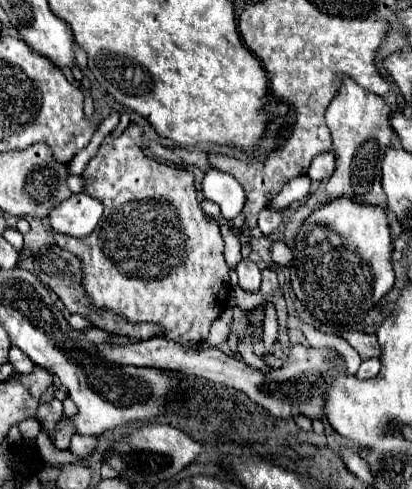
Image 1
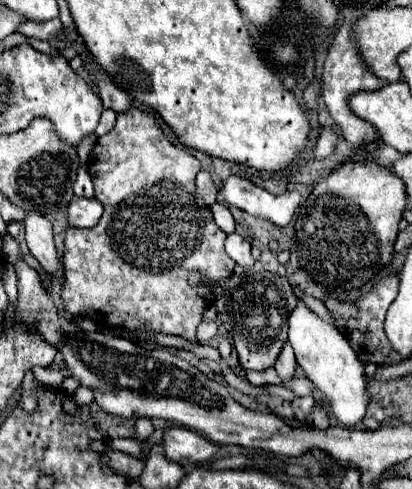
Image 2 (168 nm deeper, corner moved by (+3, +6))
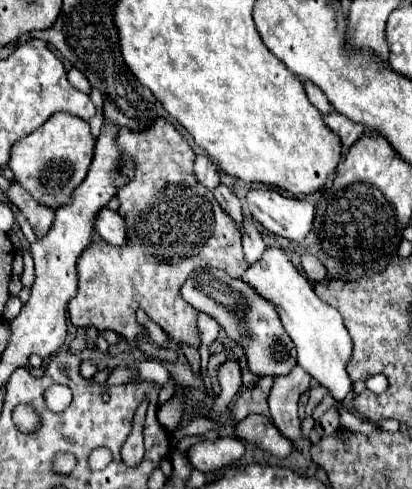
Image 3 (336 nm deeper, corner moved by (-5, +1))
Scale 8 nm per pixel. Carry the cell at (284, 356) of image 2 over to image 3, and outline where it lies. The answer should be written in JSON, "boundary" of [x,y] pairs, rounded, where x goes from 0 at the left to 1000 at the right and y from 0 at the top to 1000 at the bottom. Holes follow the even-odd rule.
{"boundary":[[[718,748],[709,765],[665,773],[665,789],[650,814],[655,847],[665,855],[665,871],[699,896],[728,896],[728,855],[723,855],[723,814],[733,802],[752,798],[757,769],[733,748]]]}

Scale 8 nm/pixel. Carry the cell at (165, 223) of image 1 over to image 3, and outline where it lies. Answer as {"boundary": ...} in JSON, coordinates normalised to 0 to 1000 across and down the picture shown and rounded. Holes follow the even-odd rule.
{"boundary":[[[383,241],[350,270],[296,266],[286,294],[296,311],[330,335],[325,364],[282,397],[291,409],[286,438],[306,450],[311,462],[311,499],[267,503],[262,495],[238,491],[204,511],[189,532],[189,601],[165,622],[170,658],[184,671],[233,671],[238,679],[277,675],[306,695],[330,695],[335,687],[354,687],[354,679],[330,663],[330,634],[350,634],[422,699],[485,708],[485,683],[476,675],[481,638],[456,626],[456,618],[447,618],[437,605],[437,585],[447,581],[447,569],[456,569],[456,560],[476,548],[529,548],[563,569],[583,569],[602,548],[602,536],[587,519],[583,470],[573,454],[534,425],[519,397],[476,368],[476,315],[403,241]]]}

